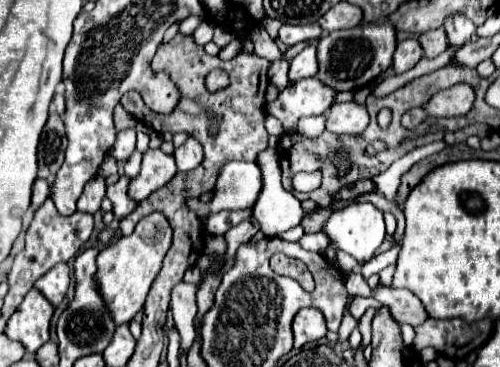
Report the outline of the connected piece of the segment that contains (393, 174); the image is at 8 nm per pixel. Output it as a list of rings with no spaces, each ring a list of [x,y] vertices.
[[[443,141],[429,143],[429,145],[423,145],[423,147],[413,149],[411,153],[407,153],[407,155],[401,157],[399,161],[395,161],[385,173],[373,177],[373,181],[375,181],[377,187],[379,187],[379,193],[381,193],[389,203],[395,205],[395,197],[397,197],[397,189],[399,189],[399,185],[397,185],[399,179],[401,179],[415,163],[419,163],[421,159],[425,159],[425,157],[429,157],[429,155],[433,155],[433,153],[437,153],[437,151],[441,151],[443,147],[445,147]]]

